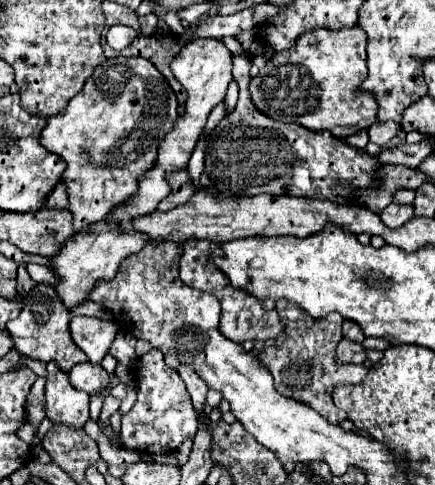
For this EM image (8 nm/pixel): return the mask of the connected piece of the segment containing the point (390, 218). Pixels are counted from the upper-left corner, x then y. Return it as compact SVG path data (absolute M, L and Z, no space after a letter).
M389 204L381 214L381 220L389 226L389 228L399 228L405 222L409 222L413 218L413 206L411 204Z

